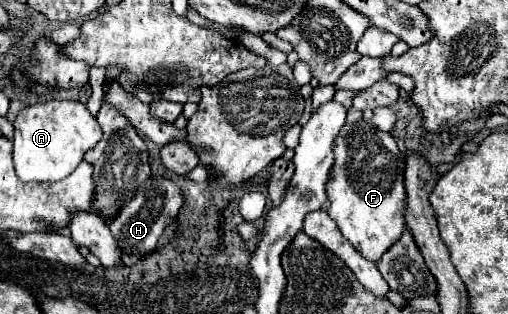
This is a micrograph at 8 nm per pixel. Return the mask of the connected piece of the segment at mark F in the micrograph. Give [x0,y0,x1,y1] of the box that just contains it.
[327,120,405,262]

